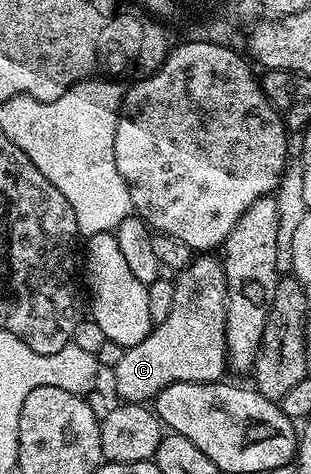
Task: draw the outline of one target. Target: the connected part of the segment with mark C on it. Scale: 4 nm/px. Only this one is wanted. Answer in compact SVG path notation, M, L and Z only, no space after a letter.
M199 255L195 262L188 269L183 269L179 273L179 277L174 278L173 284L179 288L179 301L183 301L183 309L187 309L187 305L191 305L191 313L175 313L175 317L169 317L164 321L160 321L163 327L163 333L199 333L199 345L155 345L155 337L149 335L141 343L136 345L128 345L122 350L123 353L119 357L119 362L115 365L115 389L120 393L122 400L127 403L147 403L156 398L158 394L169 384L175 384L178 381L190 382L218 382L224 375L223 369L228 368L227 364L227 344L225 343L225 307L227 306L227 284L225 283L225 275L223 274L223 262L215 255Z

